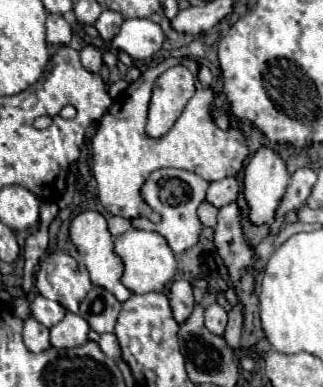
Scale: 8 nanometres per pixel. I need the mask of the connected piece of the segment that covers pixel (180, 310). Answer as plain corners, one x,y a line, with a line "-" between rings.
183,279
173,281
169,301
171,301
171,309
173,309
175,321
177,321
177,323
183,323
183,321
191,315
191,311
193,311
193,307
195,307
191,283
187,283
187,281
183,281

